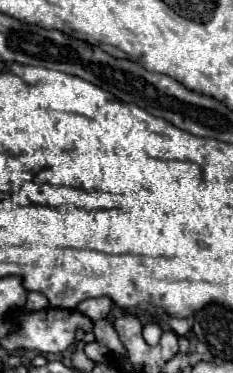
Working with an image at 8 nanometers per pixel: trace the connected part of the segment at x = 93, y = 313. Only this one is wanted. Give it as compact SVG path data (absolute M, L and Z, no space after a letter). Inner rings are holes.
M100 296L100 298L88 298L88 300L80 302L78 304L78 310L84 316L88 316L92 322L98 322L98 320L104 320L110 314L112 306L114 306L114 302L110 298Z

